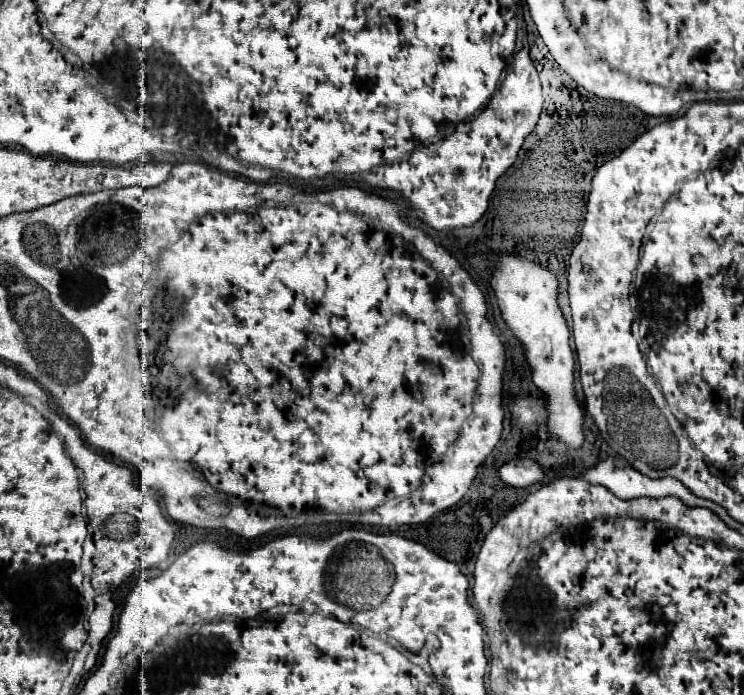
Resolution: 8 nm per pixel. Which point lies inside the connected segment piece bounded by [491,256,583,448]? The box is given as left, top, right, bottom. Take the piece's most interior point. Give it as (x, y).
(526, 293)

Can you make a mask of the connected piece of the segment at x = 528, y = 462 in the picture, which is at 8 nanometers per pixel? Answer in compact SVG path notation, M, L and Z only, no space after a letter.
M517 458L499 468L499 476L503 482L515 488L527 488L545 478L545 470L539 466L539 462L531 458Z

